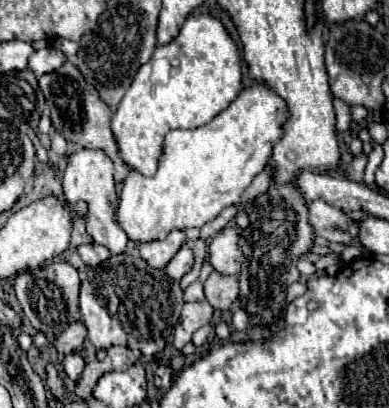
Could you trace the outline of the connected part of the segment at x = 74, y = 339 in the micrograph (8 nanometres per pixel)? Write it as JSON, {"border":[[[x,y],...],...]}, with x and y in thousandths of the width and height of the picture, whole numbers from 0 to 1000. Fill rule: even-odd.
{"border":[[[195,784],[185,799],[175,799],[175,809],[165,809],[165,819],[154,819],[154,828],[139,833],[139,848],[149,863],[190,863],[190,858],[211,858],[216,838],[221,838],[221,799],[211,784]]]}

